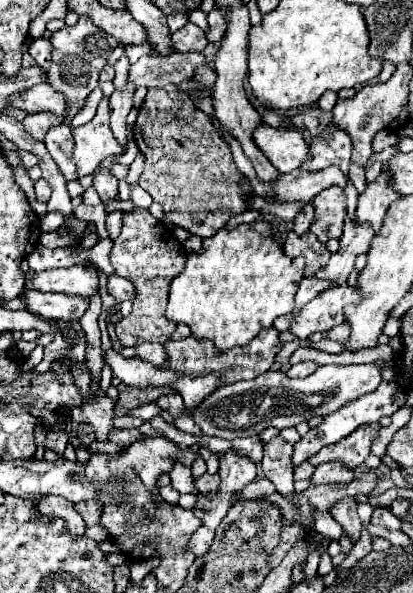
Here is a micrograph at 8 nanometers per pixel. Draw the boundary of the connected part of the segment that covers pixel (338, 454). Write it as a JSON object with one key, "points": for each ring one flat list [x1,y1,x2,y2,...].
{"points":[[379,423,361,425,351,435,347,435,343,441,337,441,333,445,327,445,327,447,319,449,317,455,309,457,309,463,317,467,321,463,339,461,347,469,357,469,365,461,365,457,369,455,369,447,377,439,379,429,381,429]]}

